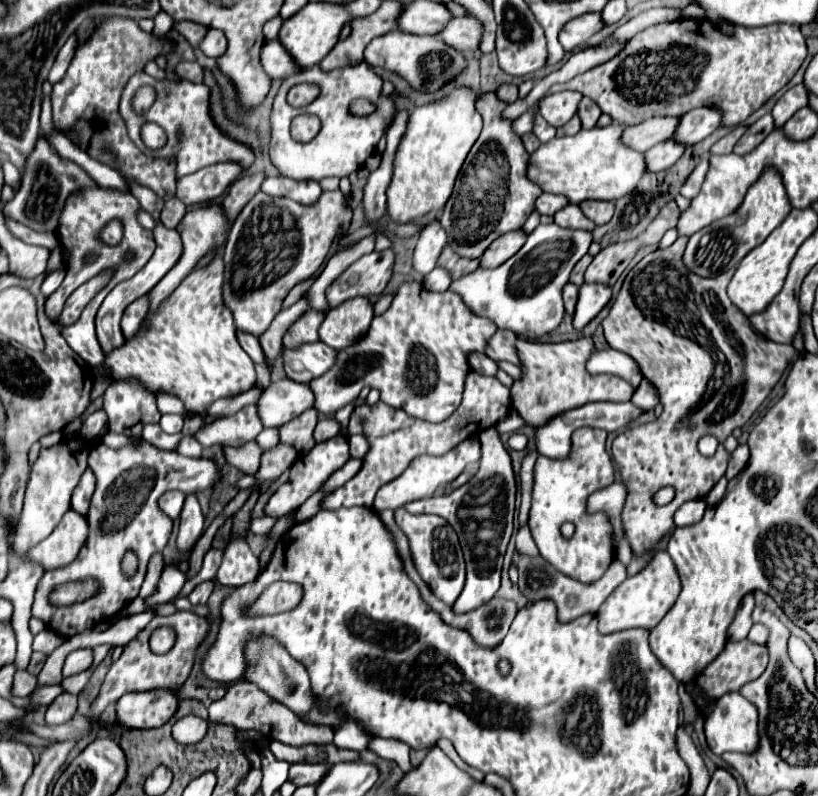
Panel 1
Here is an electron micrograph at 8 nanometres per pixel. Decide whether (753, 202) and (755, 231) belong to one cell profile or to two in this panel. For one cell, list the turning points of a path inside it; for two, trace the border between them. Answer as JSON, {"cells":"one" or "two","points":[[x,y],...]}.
{"cells":"one","points":[[761,217]]}

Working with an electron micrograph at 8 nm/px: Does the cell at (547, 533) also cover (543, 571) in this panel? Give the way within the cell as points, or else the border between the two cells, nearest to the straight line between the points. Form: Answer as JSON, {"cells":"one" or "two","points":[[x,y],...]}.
{"cells":"two","points":[[527,523],[529,524],[532,538],[534,538],[539,550],[539,555],[547,560],[547,562],[550,562],[556,570],[582,582],[597,580]]}

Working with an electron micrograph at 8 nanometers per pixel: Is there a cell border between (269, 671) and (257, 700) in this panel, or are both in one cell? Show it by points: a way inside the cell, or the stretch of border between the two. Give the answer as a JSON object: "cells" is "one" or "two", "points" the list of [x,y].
{"cells":"two","points":[[249,681],[256,684],[258,688],[261,688],[274,700],[281,702],[284,706],[290,708],[292,712],[303,717]]}

